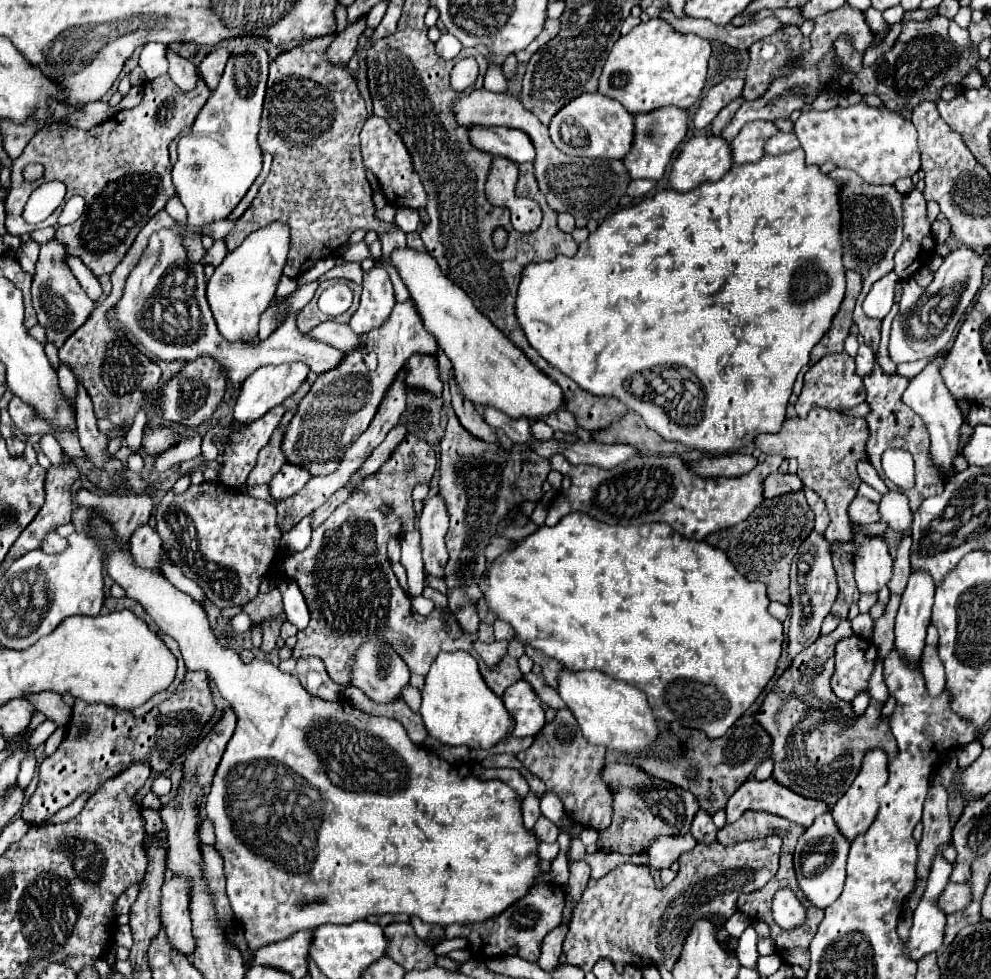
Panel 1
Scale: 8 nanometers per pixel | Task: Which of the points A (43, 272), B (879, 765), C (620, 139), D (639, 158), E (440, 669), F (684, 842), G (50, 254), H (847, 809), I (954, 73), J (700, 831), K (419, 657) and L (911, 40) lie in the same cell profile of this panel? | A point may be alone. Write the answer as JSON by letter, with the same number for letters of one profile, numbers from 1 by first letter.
{"A":1,"B":2,"C":3,"D":4,"E":5,"F":6,"G":1,"H":2,"I":7,"J":8,"K":9,"L":7}

